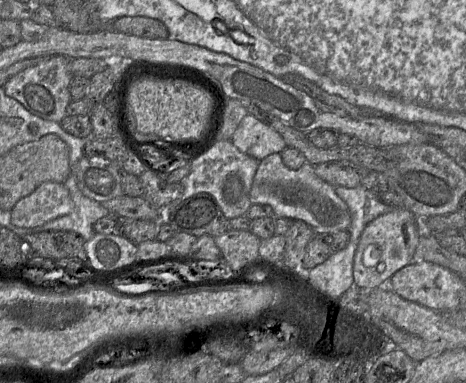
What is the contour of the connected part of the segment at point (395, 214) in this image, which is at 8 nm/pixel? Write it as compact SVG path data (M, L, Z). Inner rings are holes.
M395 208L372 220L364 228L353 261L353 279L361 289L384 287L399 269L414 261L420 234L417 217L406 208Z

